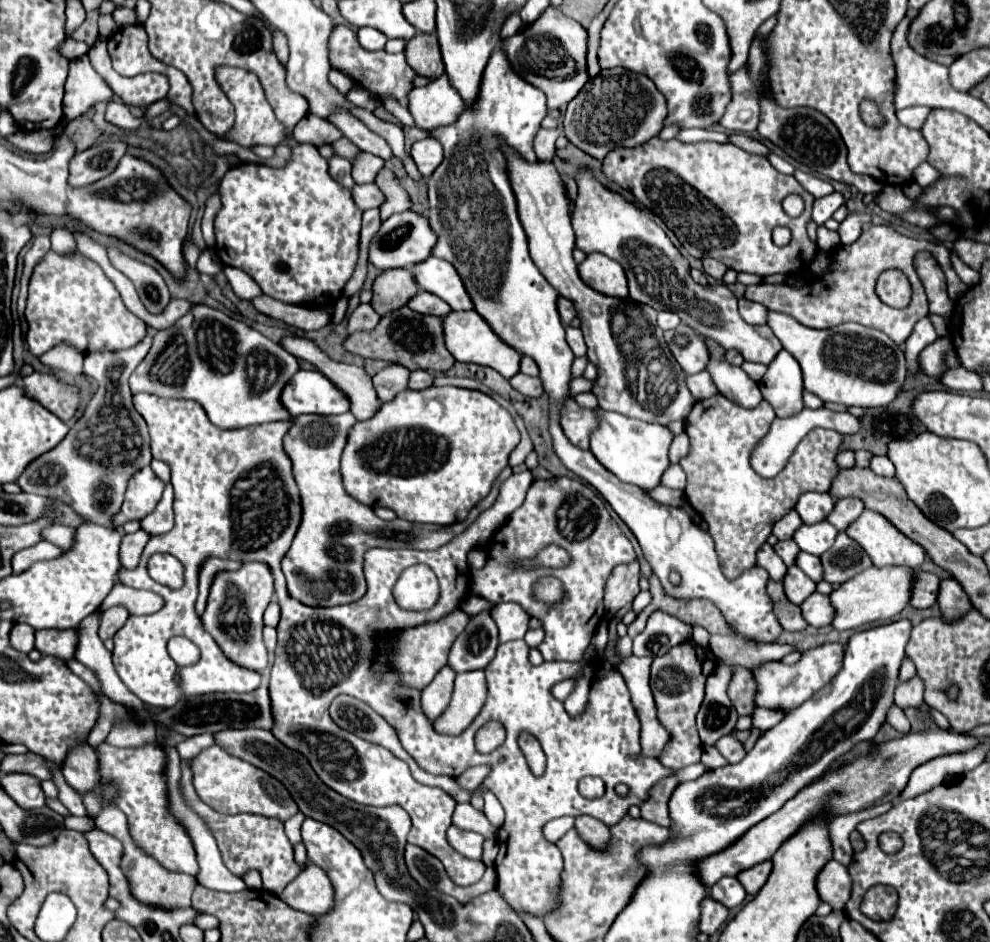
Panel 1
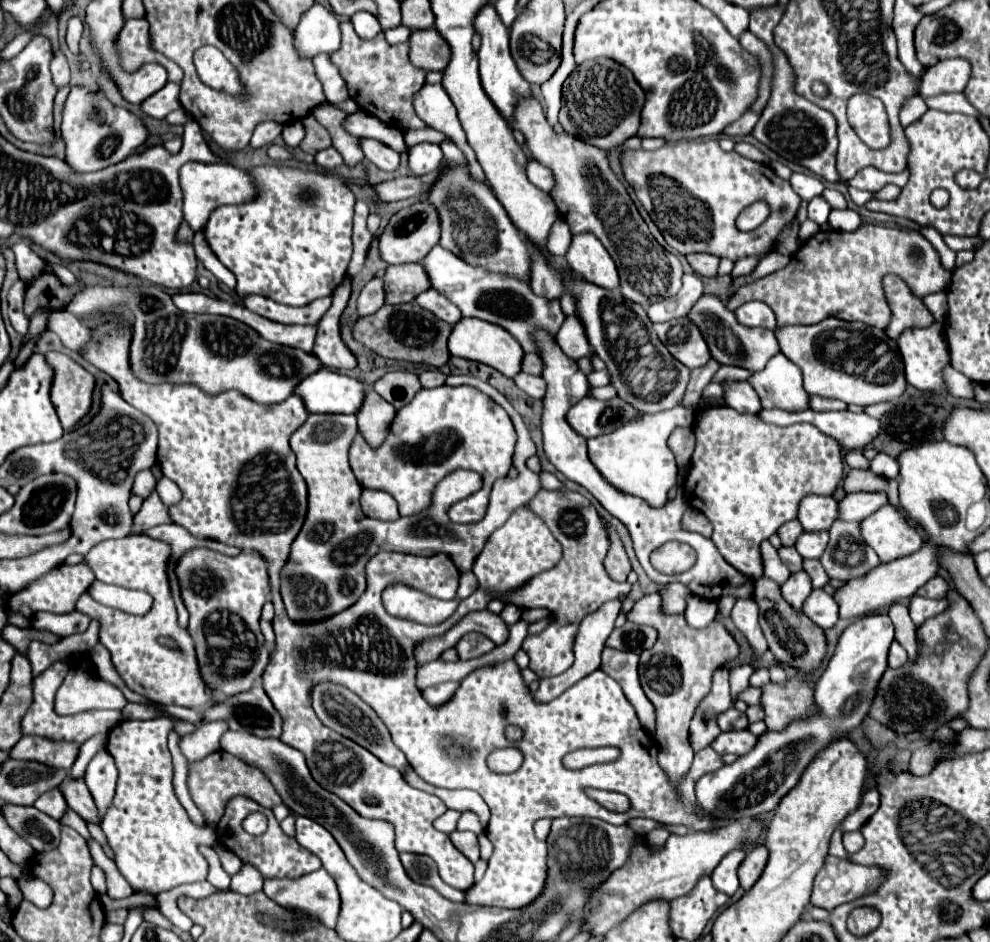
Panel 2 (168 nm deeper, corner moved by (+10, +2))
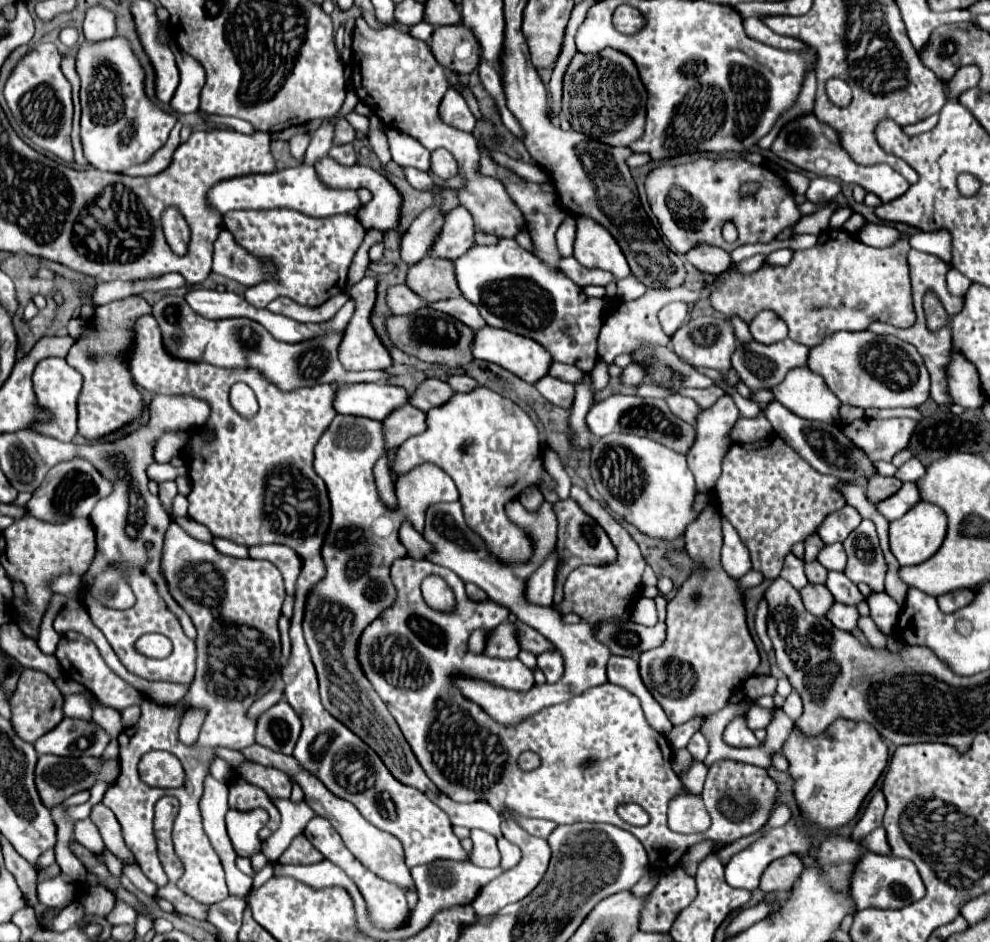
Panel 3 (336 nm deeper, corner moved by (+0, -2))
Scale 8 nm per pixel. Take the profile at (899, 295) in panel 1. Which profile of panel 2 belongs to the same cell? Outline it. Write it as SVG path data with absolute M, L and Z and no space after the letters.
M888 274L882 278L882 288L886 294L886 302L892 310L892 322L888 326L888 336L898 338L904 328L924 328L930 326L932 314L926 310L920 298L910 294L910 288L896 274Z

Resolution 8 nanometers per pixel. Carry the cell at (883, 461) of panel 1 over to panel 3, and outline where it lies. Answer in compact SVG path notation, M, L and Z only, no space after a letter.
M912 458L912 460L908 460L902 468L898 468L896 478L902 480L902 482L916 482L916 480L920 480L924 474L926 474L926 466L924 466L920 460Z

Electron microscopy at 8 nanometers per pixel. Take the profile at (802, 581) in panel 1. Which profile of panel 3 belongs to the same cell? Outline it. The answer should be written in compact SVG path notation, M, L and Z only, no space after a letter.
M808 584L800 590L800 594L806 610L812 612L814 616L826 616L826 612L834 604L834 596L822 584Z

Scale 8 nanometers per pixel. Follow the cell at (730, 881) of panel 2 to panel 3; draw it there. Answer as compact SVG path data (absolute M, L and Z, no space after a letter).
M792 820L780 828L772 828L768 832L764 832L758 840L754 840L748 848L740 850L738 854L734 854L730 858L730 862L726 864L726 882L732 886L732 888L744 888L744 890L754 890L758 888L760 884L760 876L762 872L766 870L766 866L772 862L772 860L778 860L782 856L788 856L788 854L796 854L796 856L804 856L808 854L812 848L812 836L808 832L802 832Z

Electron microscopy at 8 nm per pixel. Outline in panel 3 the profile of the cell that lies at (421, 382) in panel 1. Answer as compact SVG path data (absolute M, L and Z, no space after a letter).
M452 376L450 380L448 380L448 384L454 388L454 390L458 390L458 392L472 392L474 388L478 388L478 382L474 380L474 378L470 378L470 376Z

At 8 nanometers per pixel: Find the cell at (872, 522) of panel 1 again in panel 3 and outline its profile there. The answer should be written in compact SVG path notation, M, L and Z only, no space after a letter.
M920 502L914 506L914 510L908 510L902 518L890 522L890 550L898 558L900 566L916 566L934 556L944 542L946 524L946 514L940 510L940 506L930 502Z

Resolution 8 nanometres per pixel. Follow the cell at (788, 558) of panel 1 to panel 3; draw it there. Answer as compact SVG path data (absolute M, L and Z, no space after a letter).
M806 562L806 576L812 584L824 584L826 582L826 568L820 562Z

